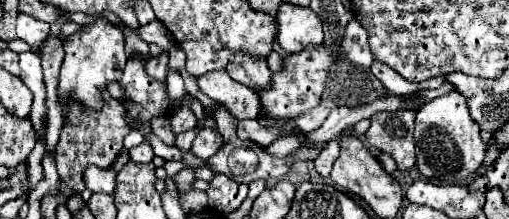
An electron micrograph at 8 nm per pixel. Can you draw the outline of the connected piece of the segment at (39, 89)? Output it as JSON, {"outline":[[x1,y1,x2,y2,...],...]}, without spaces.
{"outline":[[23,52,19,54,21,58,21,74,19,78,25,82,25,86,33,92,33,108,31,108,31,120,35,124,37,136,41,138,43,134,43,116,47,114,45,106,45,84,43,84,43,74,41,74,41,62,39,56,33,52]]}

